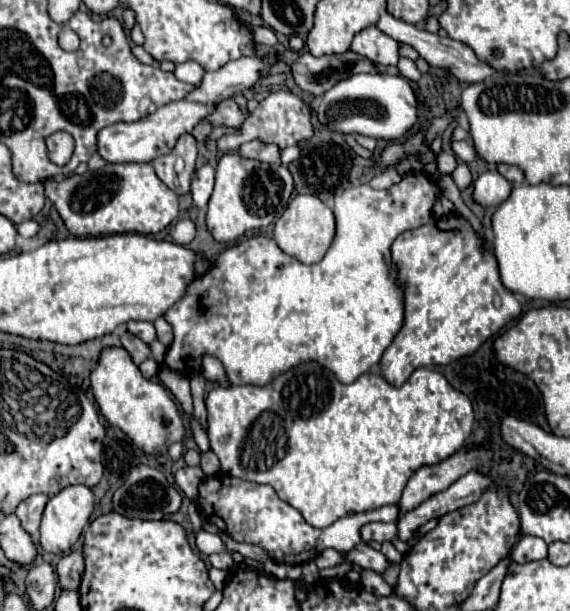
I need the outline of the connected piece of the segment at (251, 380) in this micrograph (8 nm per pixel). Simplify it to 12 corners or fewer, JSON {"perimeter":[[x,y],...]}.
{"perimeter":[[408,173],[336,195],[304,265],[228,247],[164,319],[164,363],[262,387],[316,361],[340,383],[402,327],[390,243],[430,223]]}

